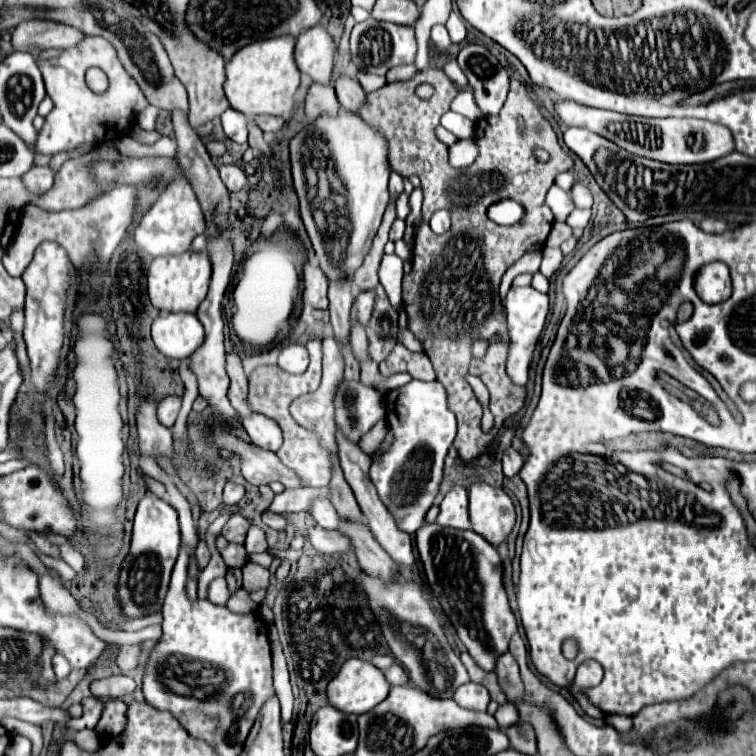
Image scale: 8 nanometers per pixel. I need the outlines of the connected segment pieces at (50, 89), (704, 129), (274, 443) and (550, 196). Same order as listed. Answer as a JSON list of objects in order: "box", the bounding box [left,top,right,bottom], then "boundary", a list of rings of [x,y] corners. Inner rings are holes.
[{"box":[35,37,149,157],"boundary":[[[93,37],[93,43],[81,41],[75,47],[63,49],[61,55],[51,57],[49,61],[41,61],[39,69],[43,73],[47,95],[53,99],[55,107],[45,117],[45,125],[39,131],[35,151],[49,157],[55,153],[69,153],[81,145],[95,145],[97,141],[107,143],[117,139],[149,105],[141,87],[121,67],[113,45],[101,37]],[[89,67],[101,67],[107,73],[109,89],[105,91],[105,95],[95,95],[93,91],[89,91],[85,83],[85,71]]]},{"box":[555,101,735,165],"boundary":[[[561,101],[555,105],[555,113],[573,127],[585,127],[621,149],[641,155],[647,159],[655,159],[661,163],[681,163],[681,165],[693,165],[693,163],[709,163],[713,159],[719,159],[721,155],[729,155],[735,149],[733,137],[727,127],[703,121],[703,119],[647,119],[647,117],[633,117],[623,115],[615,111],[603,111],[603,109],[591,109],[585,105],[577,105],[571,101]]]},{"box":[241,413,283,451],"boundary":[[[251,413],[247,417],[241,417],[241,425],[247,431],[251,443],[255,443],[263,449],[277,451],[283,443],[279,425],[273,419],[261,415],[261,413]]]},{"box":[547,185,573,221],"boundary":[[[553,185],[547,193],[547,205],[551,207],[553,215],[555,215],[555,221],[565,221],[569,217],[569,213],[573,211],[573,201],[571,201],[571,195],[565,193],[563,189],[559,189],[557,185]]]}]

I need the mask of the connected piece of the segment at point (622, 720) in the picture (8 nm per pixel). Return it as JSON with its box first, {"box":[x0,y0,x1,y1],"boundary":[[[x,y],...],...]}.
{"box":[607,715,633,731],"boundary":[[[607,715],[607,717],[609,717],[609,723],[611,723],[617,731],[627,731],[627,729],[631,729],[631,725],[633,725],[631,717],[627,717],[627,715]]]}

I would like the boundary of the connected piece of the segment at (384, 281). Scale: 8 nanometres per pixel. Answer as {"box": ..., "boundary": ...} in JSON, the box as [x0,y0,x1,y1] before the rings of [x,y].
{"box":[379,255,403,307],"boundary":[[[383,255],[379,267],[379,281],[385,287],[393,307],[401,307],[401,279],[403,279],[403,261],[397,255]]]}

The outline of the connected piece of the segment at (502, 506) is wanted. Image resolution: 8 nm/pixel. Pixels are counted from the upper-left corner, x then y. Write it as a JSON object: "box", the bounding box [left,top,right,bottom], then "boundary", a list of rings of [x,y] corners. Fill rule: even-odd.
{"box":[469,483,515,545],"boundary":[[[473,483],[469,487],[471,529],[485,537],[491,545],[507,539],[515,525],[515,505],[511,497],[489,483]]]}

